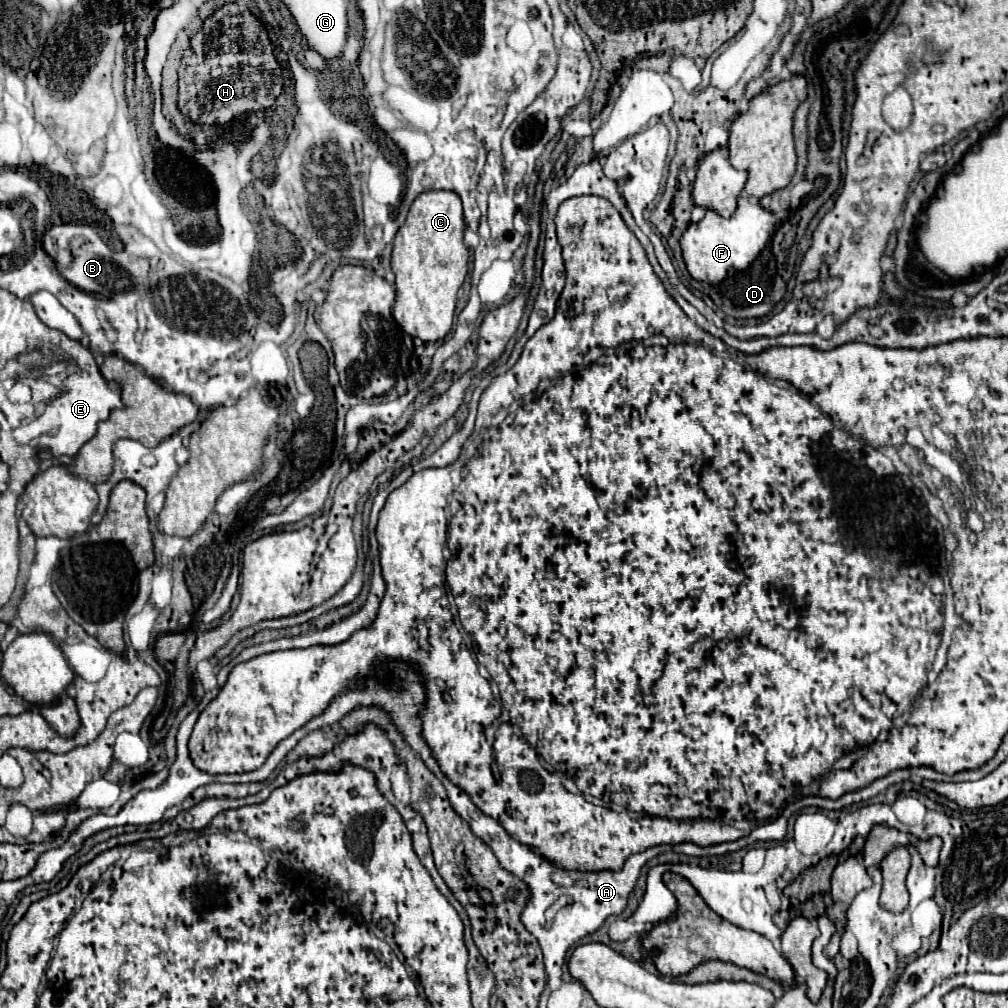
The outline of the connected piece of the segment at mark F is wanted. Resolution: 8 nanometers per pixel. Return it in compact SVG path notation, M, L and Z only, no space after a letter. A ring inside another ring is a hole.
M748 196L738 198L738 208L730 218L722 218L714 210L708 210L706 216L700 222L690 224L684 236L680 238L684 262L690 276L700 282L718 284L726 276L746 270L758 258L766 242L772 238L774 228L776 228L774 214L764 210L758 200Z

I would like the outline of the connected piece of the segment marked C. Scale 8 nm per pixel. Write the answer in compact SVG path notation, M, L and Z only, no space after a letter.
M438 190L420 194L408 212L406 224L398 230L392 250L396 274L394 318L410 334L424 342L442 340L454 320L458 290L468 274L468 248L464 246L462 200L456 192Z

